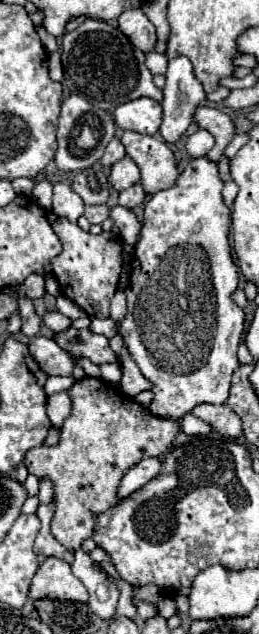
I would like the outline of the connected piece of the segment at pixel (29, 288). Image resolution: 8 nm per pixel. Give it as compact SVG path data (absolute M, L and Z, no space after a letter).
M31 274L24 281L26 286L26 295L30 299L39 299L46 293L45 280L42 275Z

